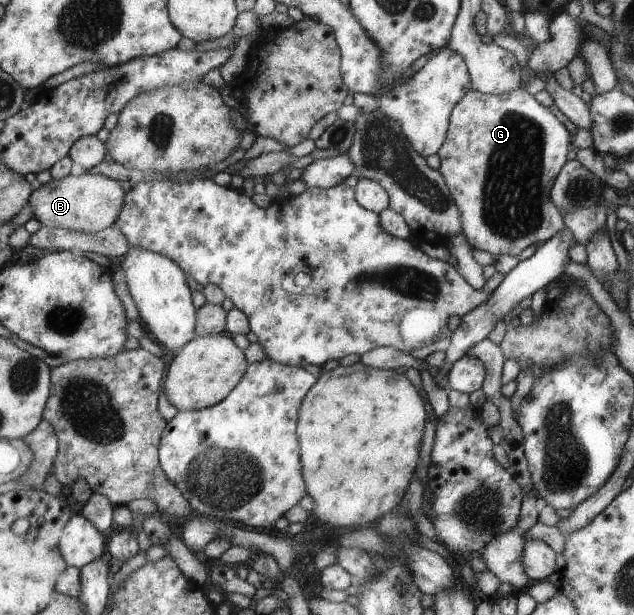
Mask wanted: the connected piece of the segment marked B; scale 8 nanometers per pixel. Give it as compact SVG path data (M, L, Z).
M86 171L77 176L71 174L65 179L52 178L48 183L35 186L27 206L32 217L47 227L63 227L77 229L90 233L104 231L107 227L116 225L123 207L127 205L127 192L122 181Z

